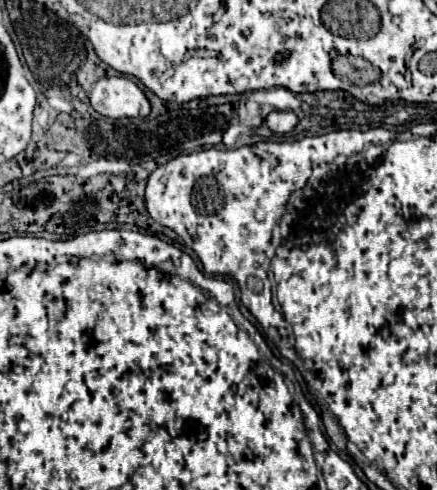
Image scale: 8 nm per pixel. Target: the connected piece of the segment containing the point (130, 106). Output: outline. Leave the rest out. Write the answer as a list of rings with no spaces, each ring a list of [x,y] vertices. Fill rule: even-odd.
[[[100,78],[90,92],[92,108],[108,118],[144,118],[150,114],[146,94],[132,78]]]

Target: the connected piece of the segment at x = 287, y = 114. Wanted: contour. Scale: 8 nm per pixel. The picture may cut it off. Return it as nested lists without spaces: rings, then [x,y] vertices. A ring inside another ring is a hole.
[[[274,110],[268,114],[266,124],[274,134],[288,134],[298,124],[298,116],[292,110]]]

